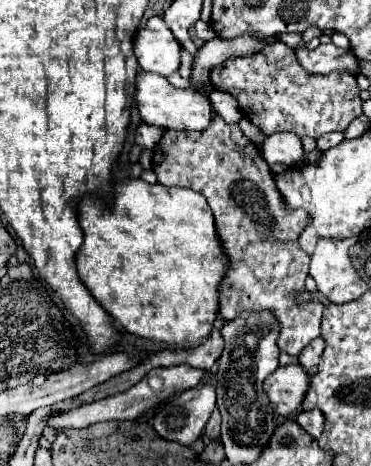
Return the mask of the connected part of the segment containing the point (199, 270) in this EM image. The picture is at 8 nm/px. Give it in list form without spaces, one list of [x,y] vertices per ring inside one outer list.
[[[126,179],[114,185],[114,205],[110,209],[100,199],[94,201],[94,197],[86,197],[78,205],[78,211],[84,229],[84,243],[76,253],[76,267],[82,283],[94,299],[100,301],[100,305],[132,335],[172,345],[202,343],[214,327],[218,313],[218,287],[228,269],[206,197],[192,189]]]

